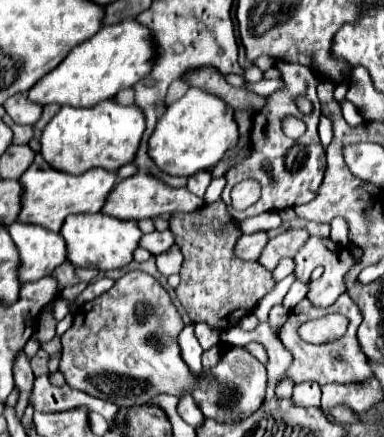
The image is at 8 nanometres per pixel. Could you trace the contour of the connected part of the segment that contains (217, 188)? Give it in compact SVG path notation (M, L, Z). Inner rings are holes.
M225 177L213 179L213 181L211 181L211 185L209 185L209 189L207 189L207 195L205 195L205 199L207 199L209 203L217 201L217 199L221 197L221 193L223 193L223 185L225 185L225 183L227 183L227 181L225 181Z

